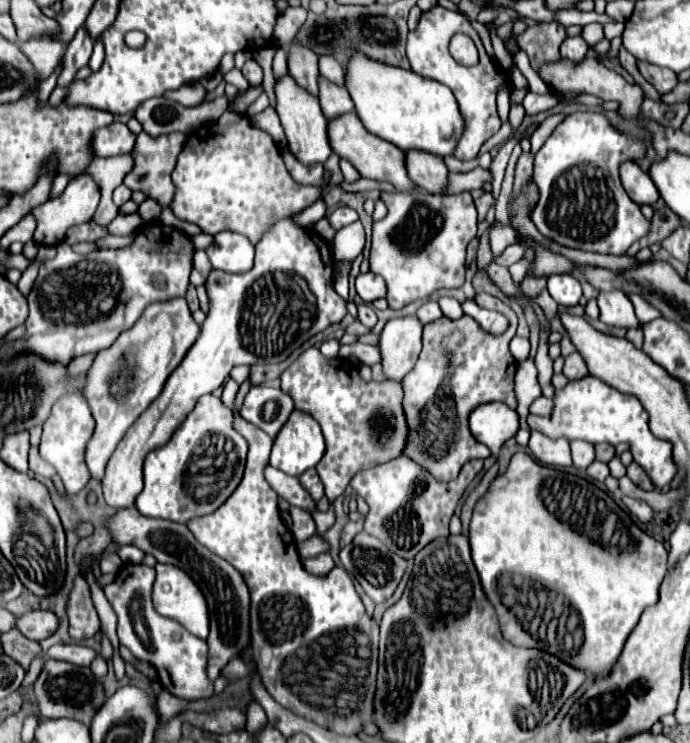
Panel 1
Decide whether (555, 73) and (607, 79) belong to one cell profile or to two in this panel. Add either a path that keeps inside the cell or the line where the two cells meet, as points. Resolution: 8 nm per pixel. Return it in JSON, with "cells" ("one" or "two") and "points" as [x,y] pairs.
{"cells":"one","points":[[581,74]]}

